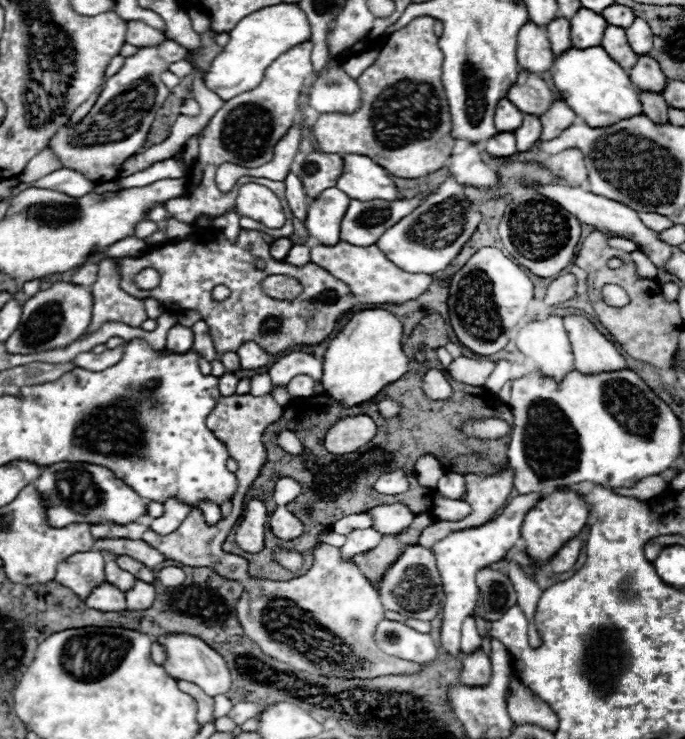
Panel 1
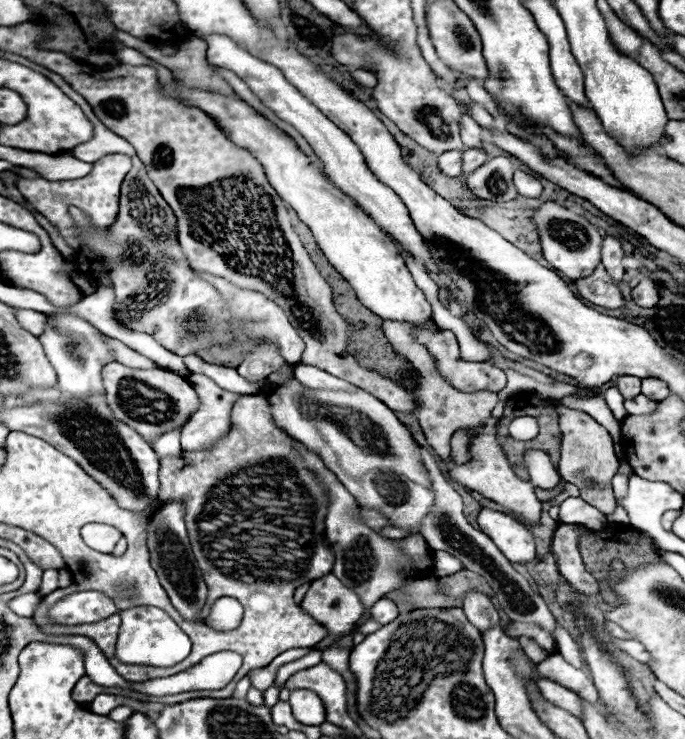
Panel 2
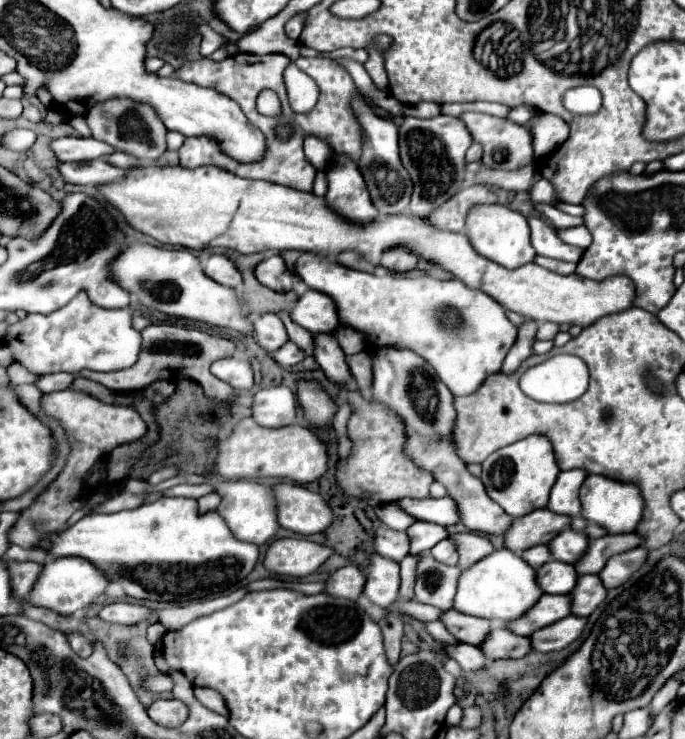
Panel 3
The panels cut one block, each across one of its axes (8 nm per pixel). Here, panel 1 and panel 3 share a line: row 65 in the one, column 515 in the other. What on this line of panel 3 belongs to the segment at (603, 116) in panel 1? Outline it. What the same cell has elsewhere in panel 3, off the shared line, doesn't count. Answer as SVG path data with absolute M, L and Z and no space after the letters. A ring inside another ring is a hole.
M494 550L494 554L482 558L482 562L462 570L458 576L458 592L454 596L454 610L478 618L510 622L522 616L538 598L542 590L536 584L536 570L528 566L520 554L512 550Z

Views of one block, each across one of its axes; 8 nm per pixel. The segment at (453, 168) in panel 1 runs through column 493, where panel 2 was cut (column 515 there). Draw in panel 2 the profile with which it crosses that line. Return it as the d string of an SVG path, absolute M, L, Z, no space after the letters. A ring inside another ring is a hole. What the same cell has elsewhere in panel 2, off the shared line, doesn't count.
M514 170L514 184L520 196L526 198L538 198L542 194L542 184L538 178L522 172L522 170Z

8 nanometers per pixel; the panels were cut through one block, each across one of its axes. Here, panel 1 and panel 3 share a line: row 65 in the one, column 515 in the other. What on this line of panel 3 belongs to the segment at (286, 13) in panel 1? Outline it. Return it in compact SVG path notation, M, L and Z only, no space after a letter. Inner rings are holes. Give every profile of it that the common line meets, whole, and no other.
M484 204L484 206L472 208L468 214L468 220L466 220L466 234L470 238L470 244L474 246L474 250L480 256L484 256L508 270L516 270L518 266L530 264L536 258L536 252L530 246L528 220L522 214L518 214L506 206Z

